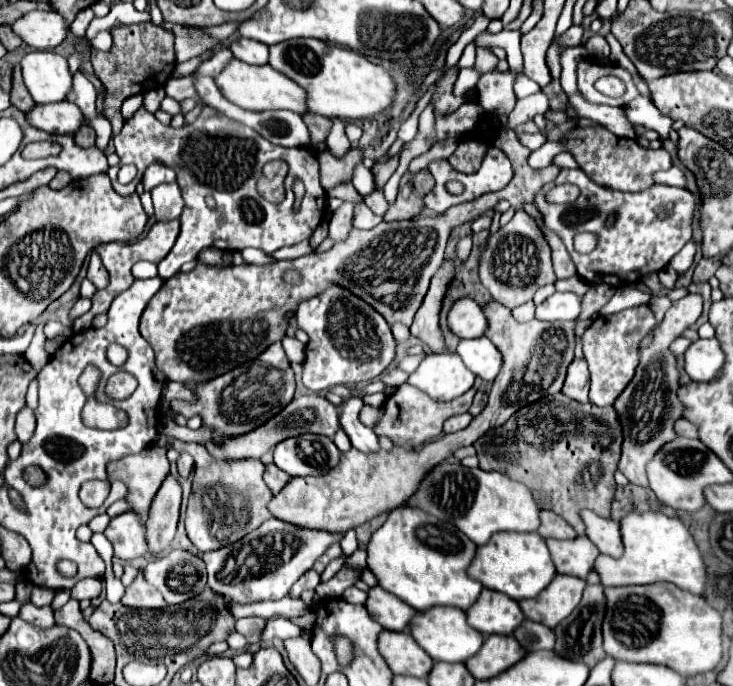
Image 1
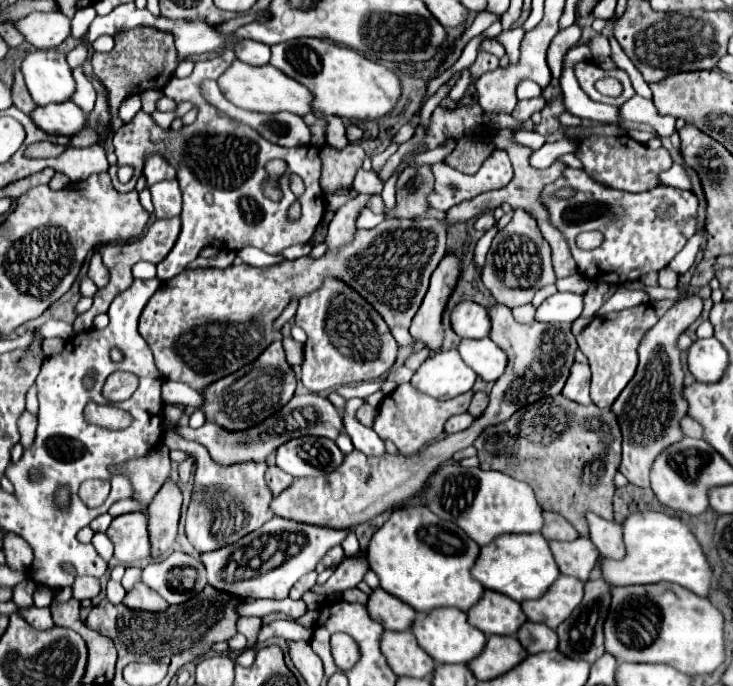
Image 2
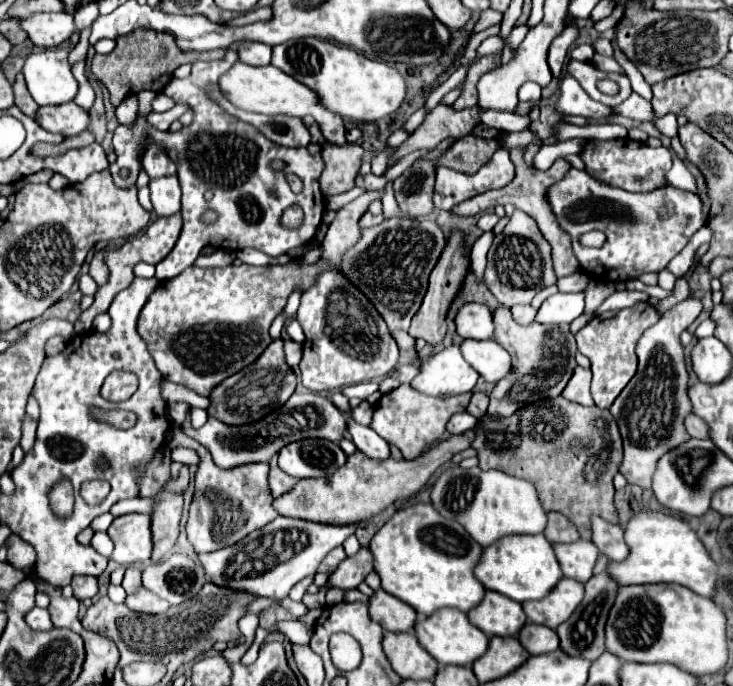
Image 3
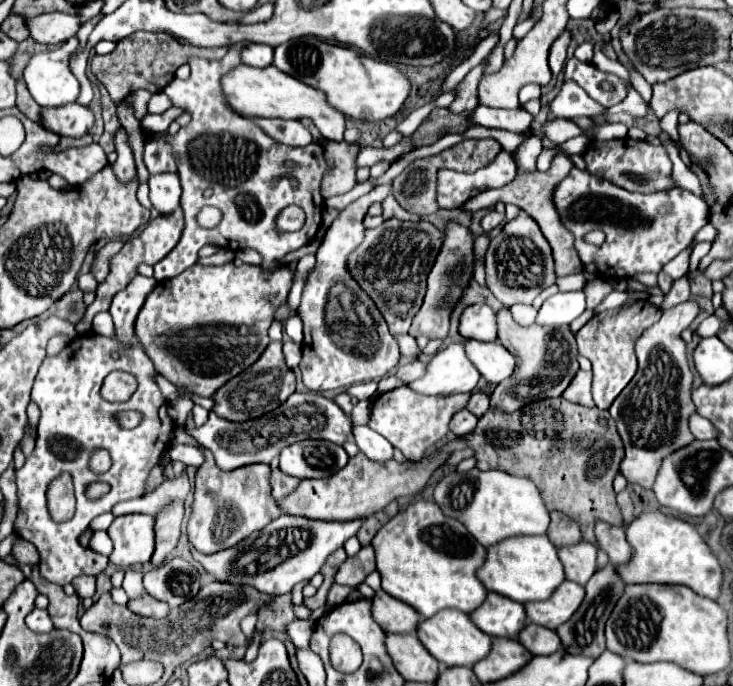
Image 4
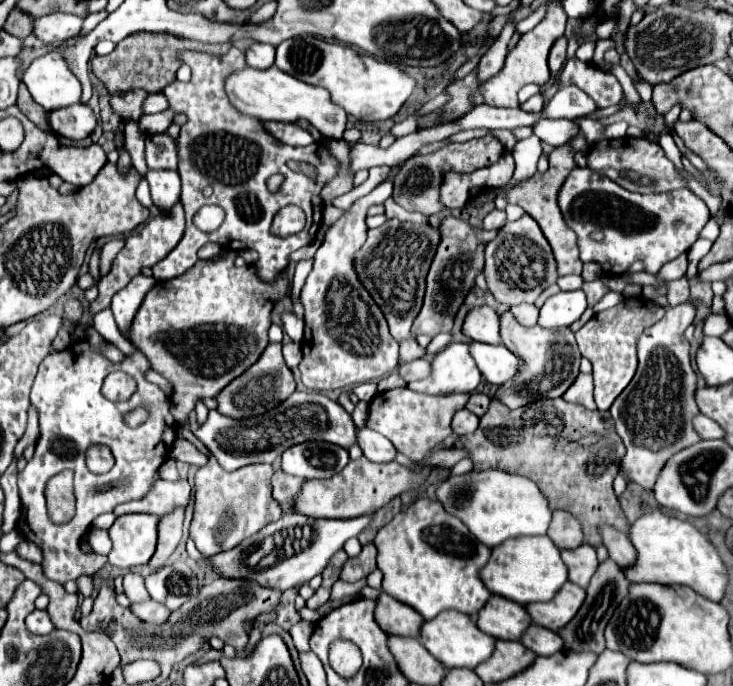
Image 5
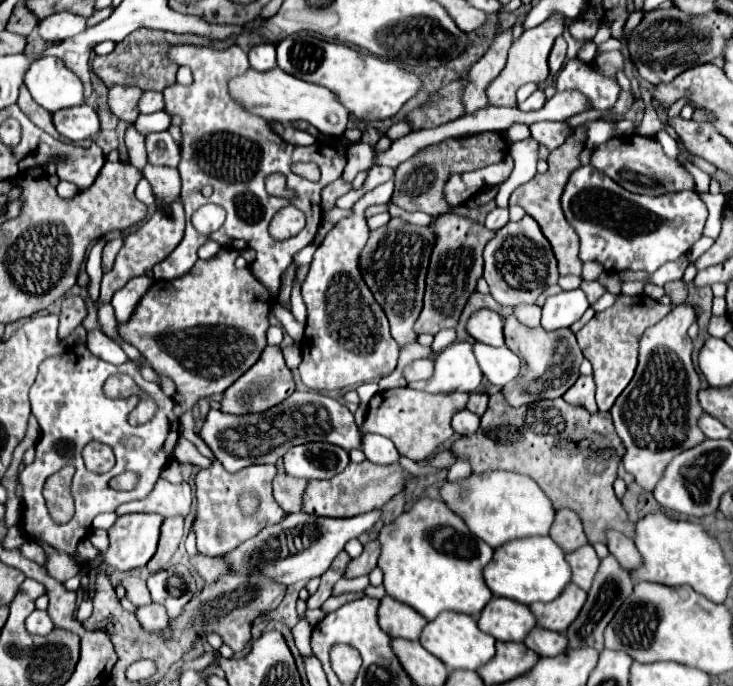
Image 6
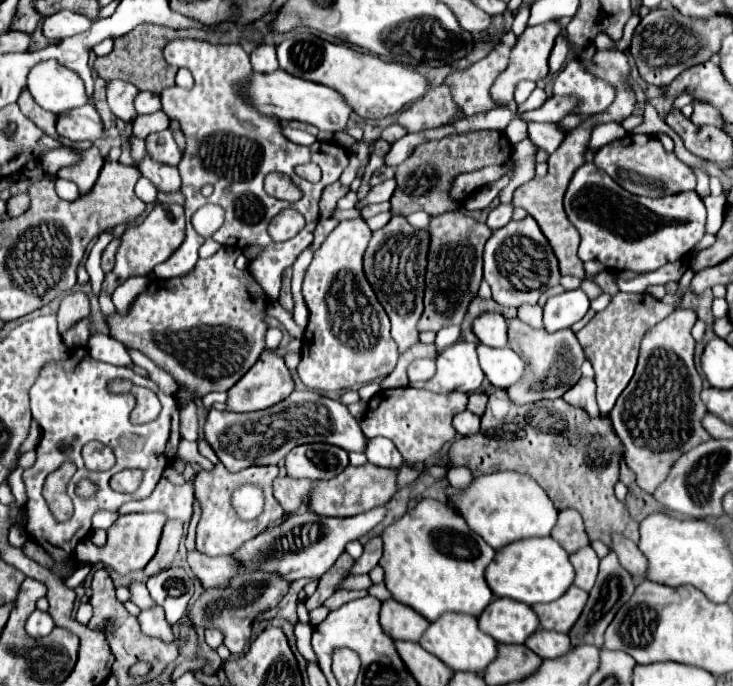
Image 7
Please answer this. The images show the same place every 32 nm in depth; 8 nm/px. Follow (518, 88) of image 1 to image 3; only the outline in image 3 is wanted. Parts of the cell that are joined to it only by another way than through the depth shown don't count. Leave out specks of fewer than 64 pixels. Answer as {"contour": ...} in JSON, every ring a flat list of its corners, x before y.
{"contour":[[536,82,522,84,520,90,518,90,518,98,520,100,536,100,536,98,540,98,540,86]]}

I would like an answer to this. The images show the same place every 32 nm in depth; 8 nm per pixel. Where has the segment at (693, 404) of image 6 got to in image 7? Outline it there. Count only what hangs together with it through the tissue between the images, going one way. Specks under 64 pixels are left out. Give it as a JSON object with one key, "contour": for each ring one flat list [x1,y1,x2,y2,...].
{"contour":[[678,306,678,308,674,308,674,312,670,316,666,316,660,324,656,324,654,328,650,328,644,334,642,344,640,344,640,358,638,358,636,374,632,376,626,390,618,396,618,400,610,412,614,430,626,448,624,462,636,474,636,484,650,494,666,478,666,474,672,466,672,460,676,460,682,452,692,450,696,444,710,440,708,432,700,424,706,414,706,406,700,400,702,380,694,366,694,338,690,336,690,328,694,326,694,322,696,322,696,312,690,308]]}

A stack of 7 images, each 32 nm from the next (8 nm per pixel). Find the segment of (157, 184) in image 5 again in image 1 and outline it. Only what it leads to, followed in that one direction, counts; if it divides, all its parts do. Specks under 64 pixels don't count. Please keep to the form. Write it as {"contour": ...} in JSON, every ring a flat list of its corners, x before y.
{"contour":[[176,182,172,184,160,184,152,190,152,200,154,200,154,210,156,210,156,220,158,222,170,222,176,220,182,214,182,194]]}

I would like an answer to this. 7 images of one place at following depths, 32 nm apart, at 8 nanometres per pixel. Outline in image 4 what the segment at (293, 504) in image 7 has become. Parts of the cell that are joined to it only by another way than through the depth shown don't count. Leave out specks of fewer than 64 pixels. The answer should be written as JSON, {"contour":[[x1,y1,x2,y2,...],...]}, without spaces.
{"contour":[[274,468,272,470,272,476,270,476,270,486,272,486,272,496,276,498,276,500,280,500,280,498,284,498,284,496,288,496,290,492,294,492,296,490,296,486,298,486,298,478,294,478,294,476,288,476,288,474,284,474,280,468]]}

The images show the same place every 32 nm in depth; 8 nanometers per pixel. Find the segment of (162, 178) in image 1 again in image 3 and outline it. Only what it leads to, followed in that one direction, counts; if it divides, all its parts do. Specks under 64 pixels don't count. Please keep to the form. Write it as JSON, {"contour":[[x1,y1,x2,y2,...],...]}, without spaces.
{"contour":[[152,146,152,148,146,150,142,166,144,166,146,174,150,176,150,180,160,178,160,176,174,176,176,174,176,166,168,158,168,154,158,146]]}

